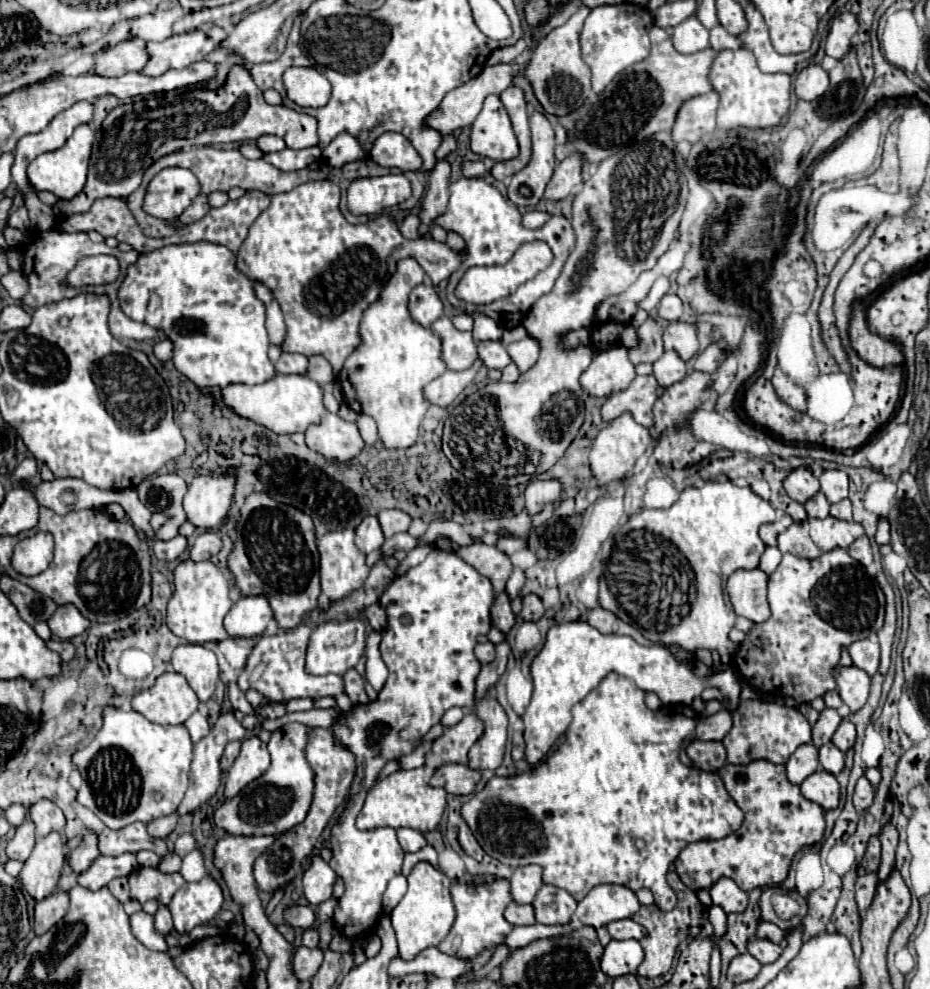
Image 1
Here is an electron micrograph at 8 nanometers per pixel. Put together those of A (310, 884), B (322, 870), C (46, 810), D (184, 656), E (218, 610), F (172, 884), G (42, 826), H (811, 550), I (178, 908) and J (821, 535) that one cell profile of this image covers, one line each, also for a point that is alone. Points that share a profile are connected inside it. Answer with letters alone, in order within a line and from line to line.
A B
C G
D
E
F
H
I
J

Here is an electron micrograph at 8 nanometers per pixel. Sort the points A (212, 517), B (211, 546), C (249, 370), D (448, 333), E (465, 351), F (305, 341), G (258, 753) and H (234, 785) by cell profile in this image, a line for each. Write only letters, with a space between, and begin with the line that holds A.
A
B
C
D E
F
G H

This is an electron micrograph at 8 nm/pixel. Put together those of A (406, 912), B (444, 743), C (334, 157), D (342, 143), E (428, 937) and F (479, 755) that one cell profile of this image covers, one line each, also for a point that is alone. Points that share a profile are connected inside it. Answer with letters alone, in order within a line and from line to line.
A E
B
C D
F

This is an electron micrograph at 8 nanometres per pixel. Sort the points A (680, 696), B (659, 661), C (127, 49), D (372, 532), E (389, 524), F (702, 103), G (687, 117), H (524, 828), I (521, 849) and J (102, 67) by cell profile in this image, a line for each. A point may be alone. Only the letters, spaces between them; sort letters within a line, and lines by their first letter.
A B
C J
D
E
F G
H I

